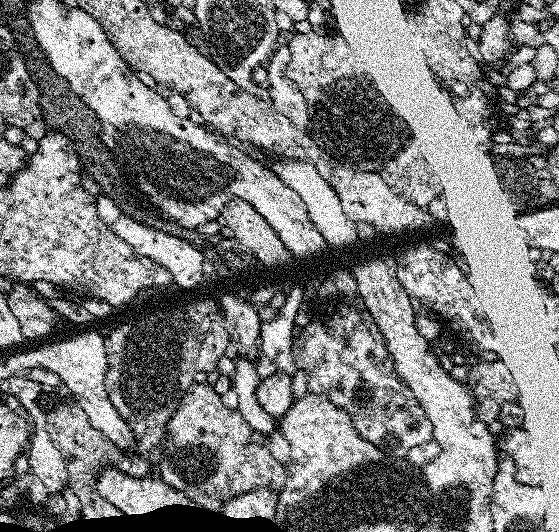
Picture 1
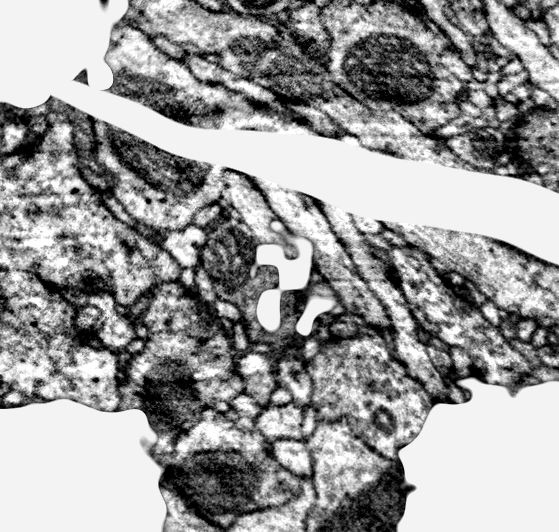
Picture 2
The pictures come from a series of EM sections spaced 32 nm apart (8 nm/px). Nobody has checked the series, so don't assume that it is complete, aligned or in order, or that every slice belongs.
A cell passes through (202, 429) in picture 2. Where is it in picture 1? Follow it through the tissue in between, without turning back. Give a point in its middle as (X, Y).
(202, 428)

